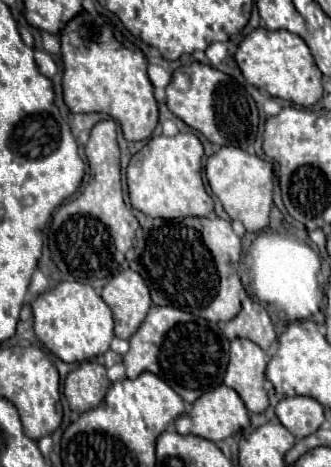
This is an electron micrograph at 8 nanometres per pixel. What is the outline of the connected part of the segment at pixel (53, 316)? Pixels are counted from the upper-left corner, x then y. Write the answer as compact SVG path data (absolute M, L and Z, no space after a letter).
M88 280L63 281L53 290L43 292L33 302L35 334L47 350L67 364L85 362L105 354L113 340L113 312L103 298L89 286Z

